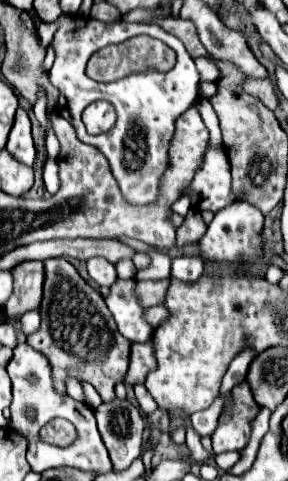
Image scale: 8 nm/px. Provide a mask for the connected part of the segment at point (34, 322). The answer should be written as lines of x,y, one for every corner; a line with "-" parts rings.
38,310
26,312
24,318
20,318
20,322
22,322
22,332
24,332
26,336
30,336
30,334
36,332
38,326
40,326
40,312
38,312

